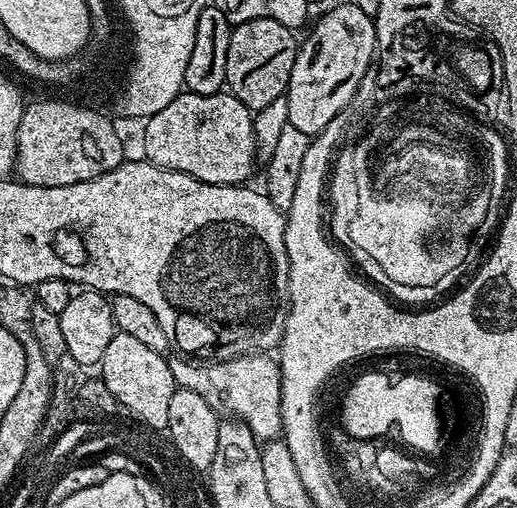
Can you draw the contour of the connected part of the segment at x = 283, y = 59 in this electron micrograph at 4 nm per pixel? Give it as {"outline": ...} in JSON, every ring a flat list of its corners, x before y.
{"outline":[[253,19,247,23,239,23,231,30,228,41,228,65,226,66,226,87,229,94,235,95,252,113,263,111,272,101,283,98,286,86,292,77,292,65,298,56,299,40,294,40,295,32,291,28,280,25,280,21,271,19]]}

